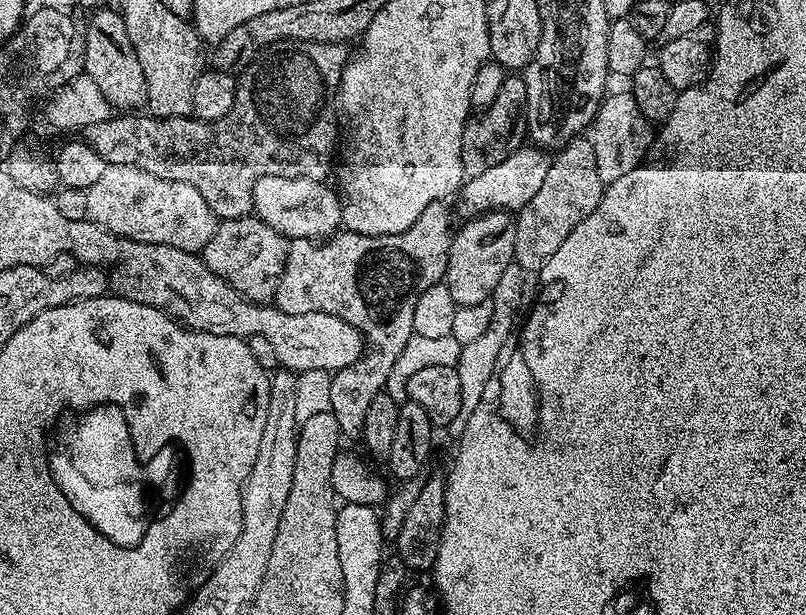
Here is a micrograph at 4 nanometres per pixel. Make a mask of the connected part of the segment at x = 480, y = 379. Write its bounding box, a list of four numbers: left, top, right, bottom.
[450,262,524,434]

